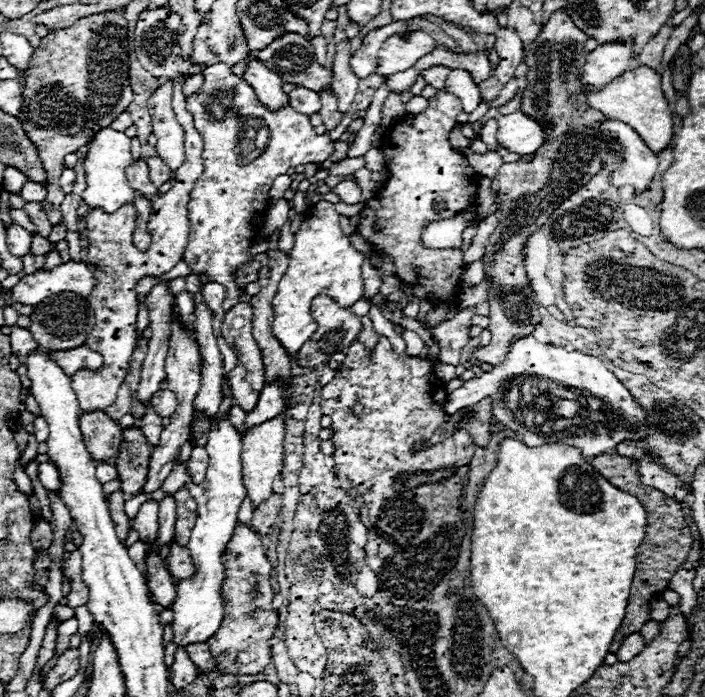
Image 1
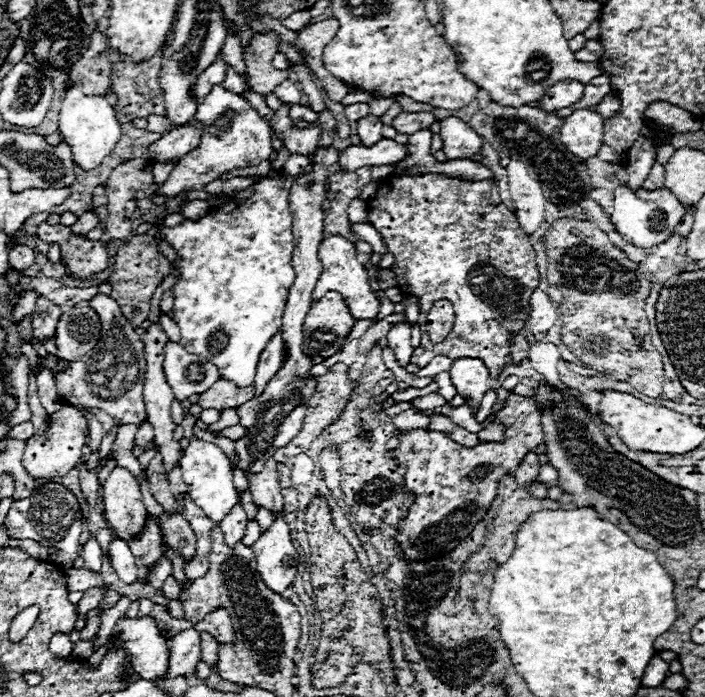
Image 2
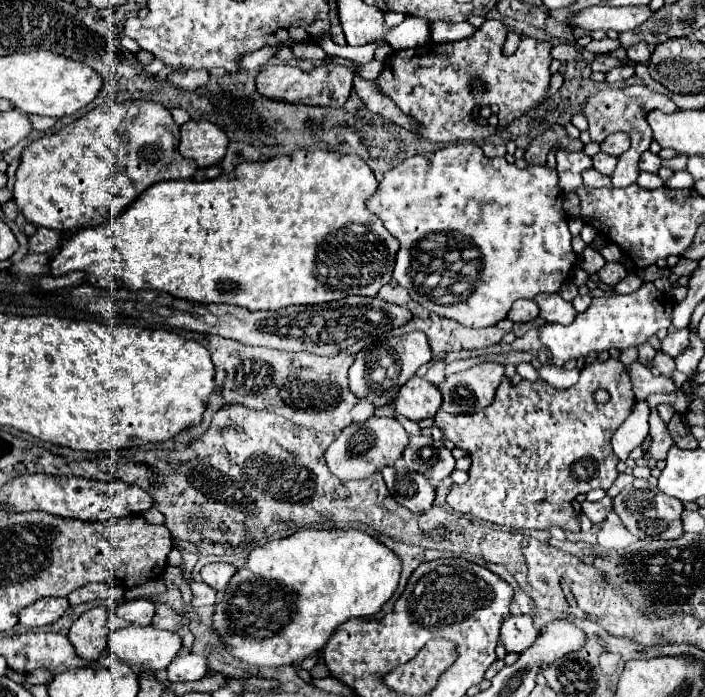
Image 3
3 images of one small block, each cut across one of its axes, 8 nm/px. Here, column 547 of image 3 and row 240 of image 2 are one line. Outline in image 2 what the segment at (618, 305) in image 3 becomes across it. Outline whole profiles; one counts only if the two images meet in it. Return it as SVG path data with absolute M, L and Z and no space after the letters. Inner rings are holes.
M342 236L324 238L324 242L320 244L320 250L318 250L318 260L322 264L322 272L314 286L314 294L312 294L314 300L320 300L326 294L326 290L336 290L344 296L344 302L348 304L348 310L352 312L354 320L374 320L380 310L380 298L370 288L368 272L366 272L364 264L358 262L354 244Z

